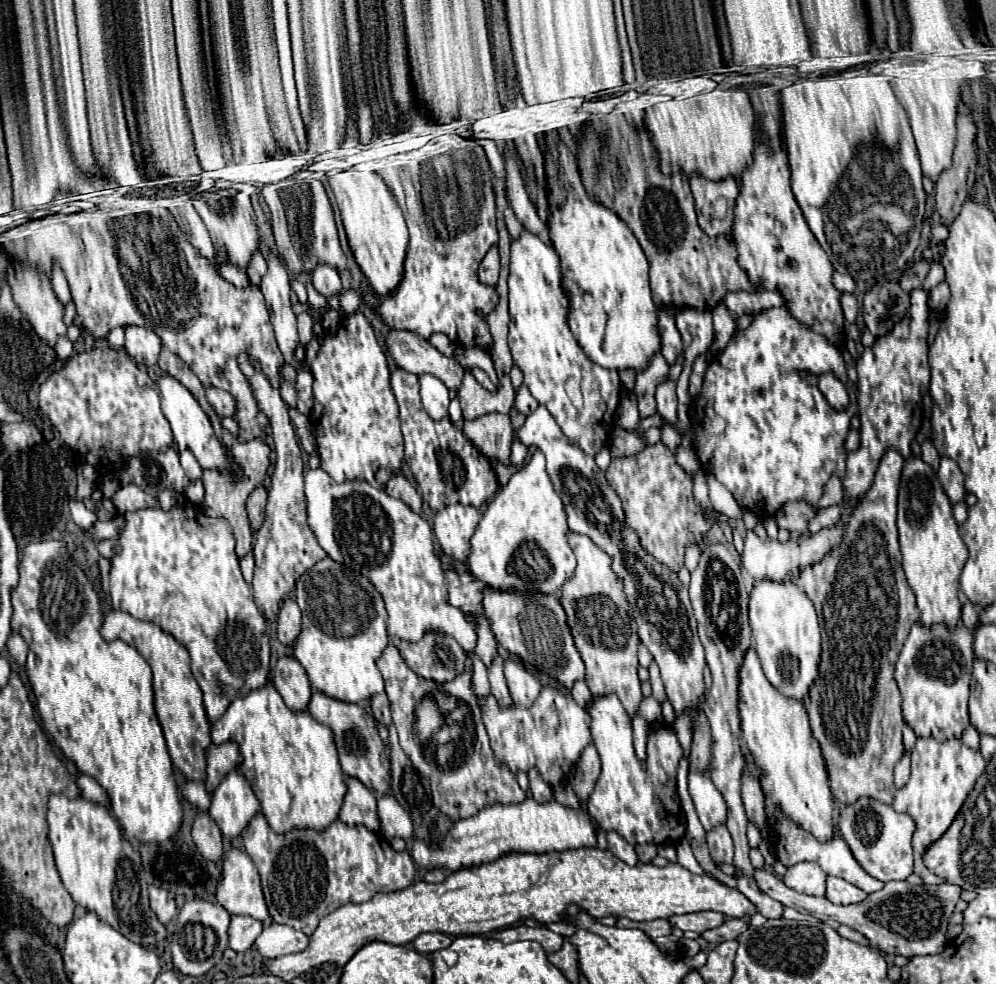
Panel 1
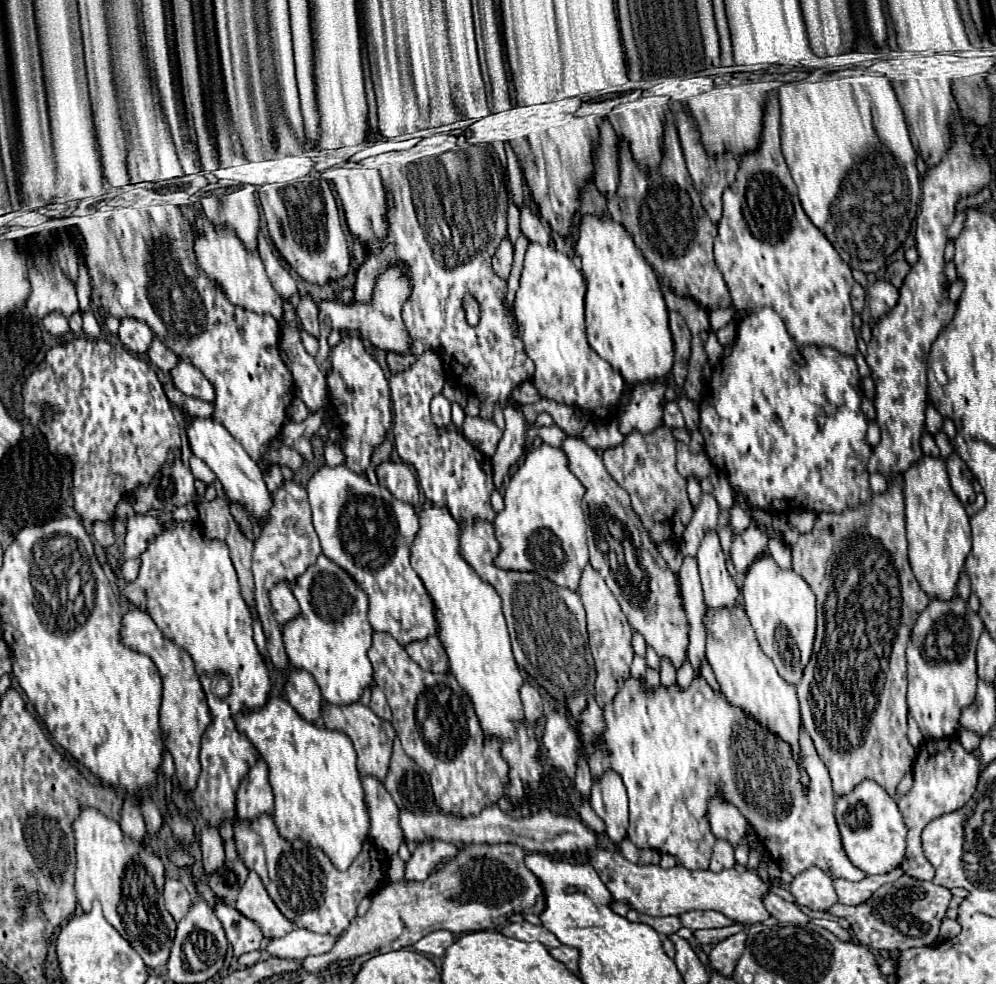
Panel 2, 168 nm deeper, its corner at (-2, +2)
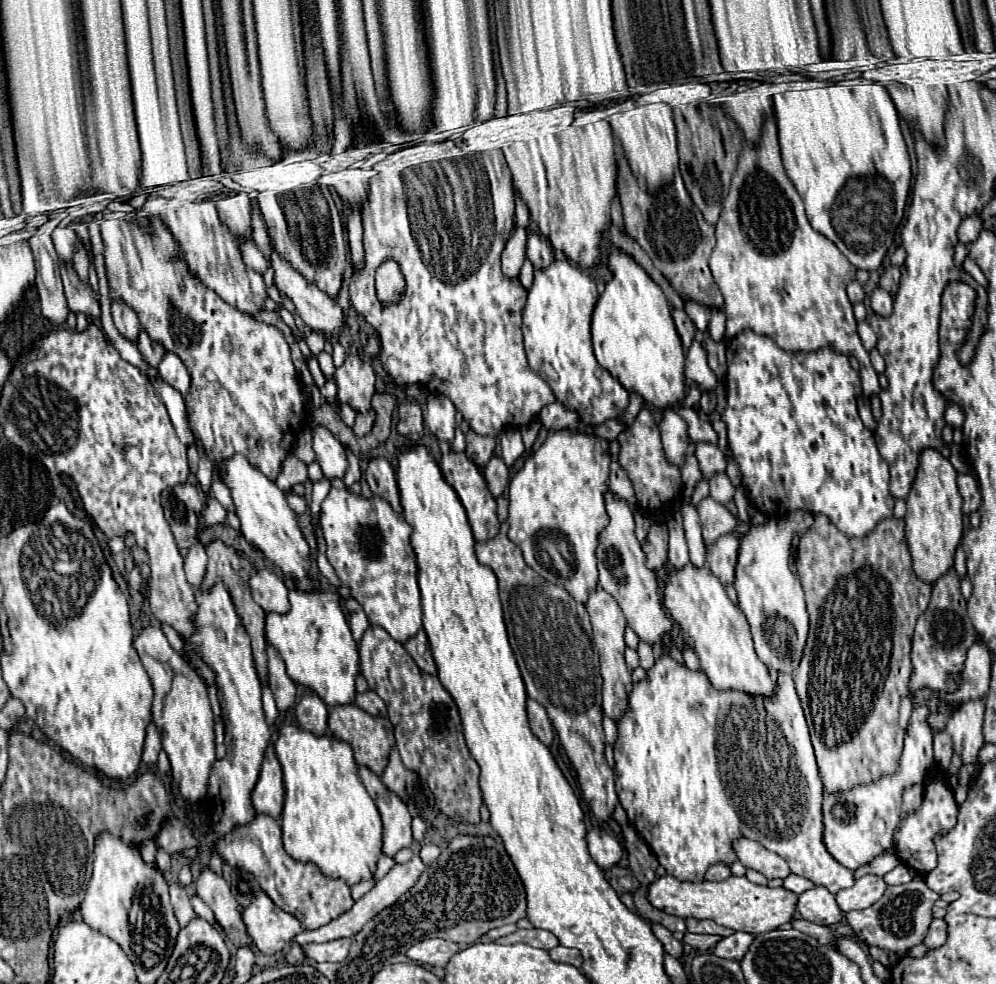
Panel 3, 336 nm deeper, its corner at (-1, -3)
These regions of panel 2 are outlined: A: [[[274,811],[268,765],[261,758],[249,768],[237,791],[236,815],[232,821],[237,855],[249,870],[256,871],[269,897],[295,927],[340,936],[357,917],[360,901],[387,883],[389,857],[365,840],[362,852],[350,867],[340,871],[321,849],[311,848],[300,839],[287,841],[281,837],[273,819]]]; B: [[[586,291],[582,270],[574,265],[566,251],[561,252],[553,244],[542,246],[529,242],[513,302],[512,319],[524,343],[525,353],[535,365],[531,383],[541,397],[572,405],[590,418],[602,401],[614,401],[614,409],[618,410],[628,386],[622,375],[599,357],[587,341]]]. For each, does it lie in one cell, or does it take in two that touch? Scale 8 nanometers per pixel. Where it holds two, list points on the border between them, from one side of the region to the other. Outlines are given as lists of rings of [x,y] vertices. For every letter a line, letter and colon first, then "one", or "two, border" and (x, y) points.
A: two, border (272, 814), (263, 813), (249, 819), (234, 820)
B: one

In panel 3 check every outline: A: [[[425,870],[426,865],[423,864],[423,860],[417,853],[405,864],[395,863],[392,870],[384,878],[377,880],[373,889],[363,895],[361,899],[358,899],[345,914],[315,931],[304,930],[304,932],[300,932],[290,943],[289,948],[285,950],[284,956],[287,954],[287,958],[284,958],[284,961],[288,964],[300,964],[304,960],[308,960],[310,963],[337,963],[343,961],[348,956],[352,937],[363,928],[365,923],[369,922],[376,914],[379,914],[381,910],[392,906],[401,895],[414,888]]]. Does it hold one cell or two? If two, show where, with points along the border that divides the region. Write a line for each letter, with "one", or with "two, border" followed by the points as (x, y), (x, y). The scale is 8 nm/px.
A: two, border (351, 938), (344, 936), (322, 942), (307, 942), (302, 947), (306, 959)

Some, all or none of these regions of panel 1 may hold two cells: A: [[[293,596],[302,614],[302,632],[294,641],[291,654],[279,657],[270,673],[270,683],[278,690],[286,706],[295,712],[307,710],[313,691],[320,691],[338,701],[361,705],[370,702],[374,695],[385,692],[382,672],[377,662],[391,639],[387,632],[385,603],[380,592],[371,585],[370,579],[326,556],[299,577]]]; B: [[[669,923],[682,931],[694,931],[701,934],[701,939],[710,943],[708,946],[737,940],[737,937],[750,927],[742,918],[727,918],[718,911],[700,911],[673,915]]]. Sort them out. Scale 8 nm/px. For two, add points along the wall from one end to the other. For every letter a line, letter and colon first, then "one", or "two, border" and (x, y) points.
A: two, border (290, 654), (305, 671), (310, 687), (313, 690)
B: two, border (726, 917), (718, 926), (700, 933)

